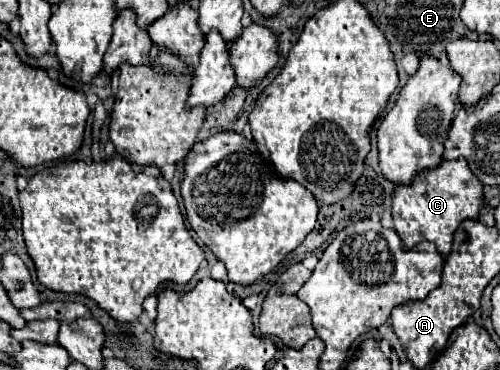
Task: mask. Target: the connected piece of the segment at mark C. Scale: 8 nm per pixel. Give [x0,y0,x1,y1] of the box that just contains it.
[392,159,482,255]

